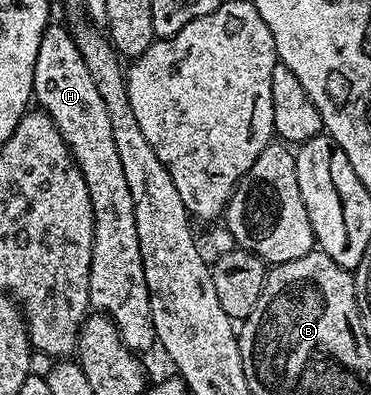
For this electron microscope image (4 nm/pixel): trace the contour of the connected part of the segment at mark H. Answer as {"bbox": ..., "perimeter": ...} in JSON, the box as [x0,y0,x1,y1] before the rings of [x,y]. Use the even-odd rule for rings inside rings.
{"bbox":[33,24,157,352],"perimeter":[[[63,24],[55,25],[48,25],[41,36],[41,48],[37,48],[35,53],[37,62],[33,68],[33,98],[61,132],[89,188],[95,221],[89,272],[91,306],[113,320],[121,340],[128,348],[144,352],[151,345],[154,347],[157,339],[151,319],[149,288],[145,284],[145,268],[141,264],[141,248],[137,244],[133,196],[129,196],[125,168],[121,168],[117,144],[113,144],[113,128],[109,128],[105,100],[101,100],[97,84],[93,84],[93,76],[89,76],[89,68],[85,68],[85,60],[81,60],[81,52],[70,29]]]}

